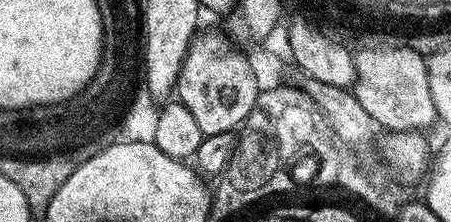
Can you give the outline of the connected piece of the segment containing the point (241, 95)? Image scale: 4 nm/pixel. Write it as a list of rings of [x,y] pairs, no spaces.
[[[198,32],[193,42],[190,43],[185,56],[185,62],[177,80],[175,97],[176,100],[183,103],[183,107],[187,107],[187,111],[191,111],[191,115],[195,115],[195,119],[199,122],[199,131],[203,131],[205,136],[219,135],[221,132],[234,132],[247,119],[251,107],[255,107],[258,92],[248,56],[233,49],[228,39],[221,33]]]

